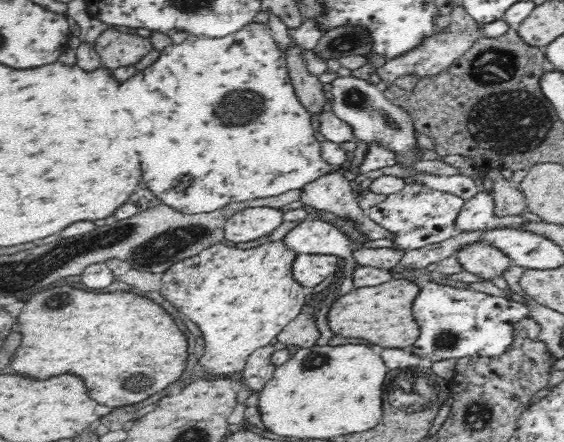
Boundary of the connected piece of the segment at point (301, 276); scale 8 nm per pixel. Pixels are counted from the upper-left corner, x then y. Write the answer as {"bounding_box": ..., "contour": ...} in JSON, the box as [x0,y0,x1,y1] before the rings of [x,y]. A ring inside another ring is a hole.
{"bounding_box":[291,255,338,291],"contour":[[[296,255],[291,266],[293,279],[298,284],[316,291],[324,287],[335,275],[336,262],[338,262],[336,255]]]}

